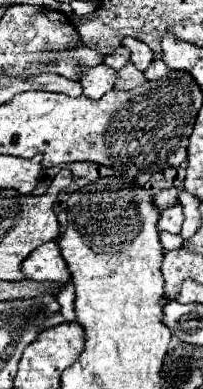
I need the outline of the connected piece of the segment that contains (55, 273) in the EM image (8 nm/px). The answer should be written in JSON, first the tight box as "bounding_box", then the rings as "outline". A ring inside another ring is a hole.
{"bounding_box":[21,241,69,281],"outline":[[[55,241],[43,243],[39,249],[35,249],[35,253],[23,261],[21,271],[27,279],[35,281],[69,281],[69,271]]]}

